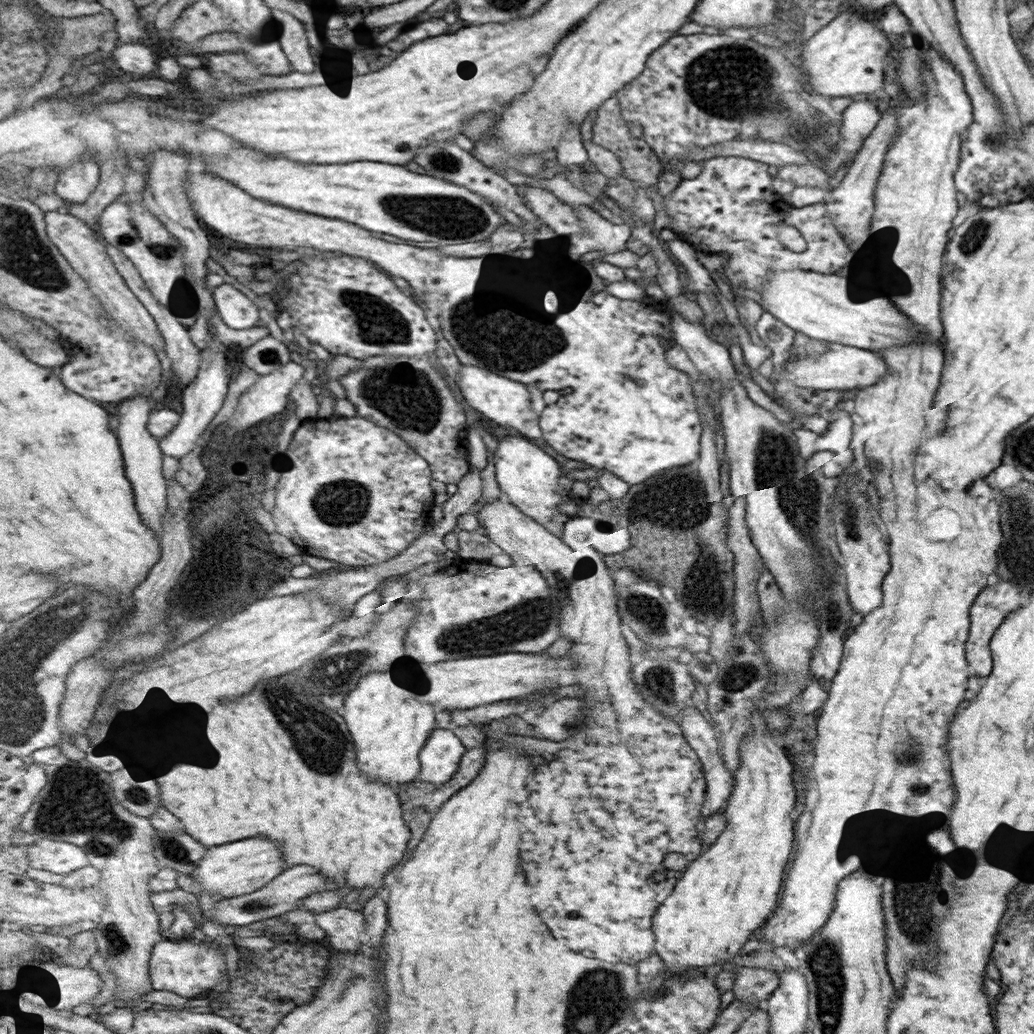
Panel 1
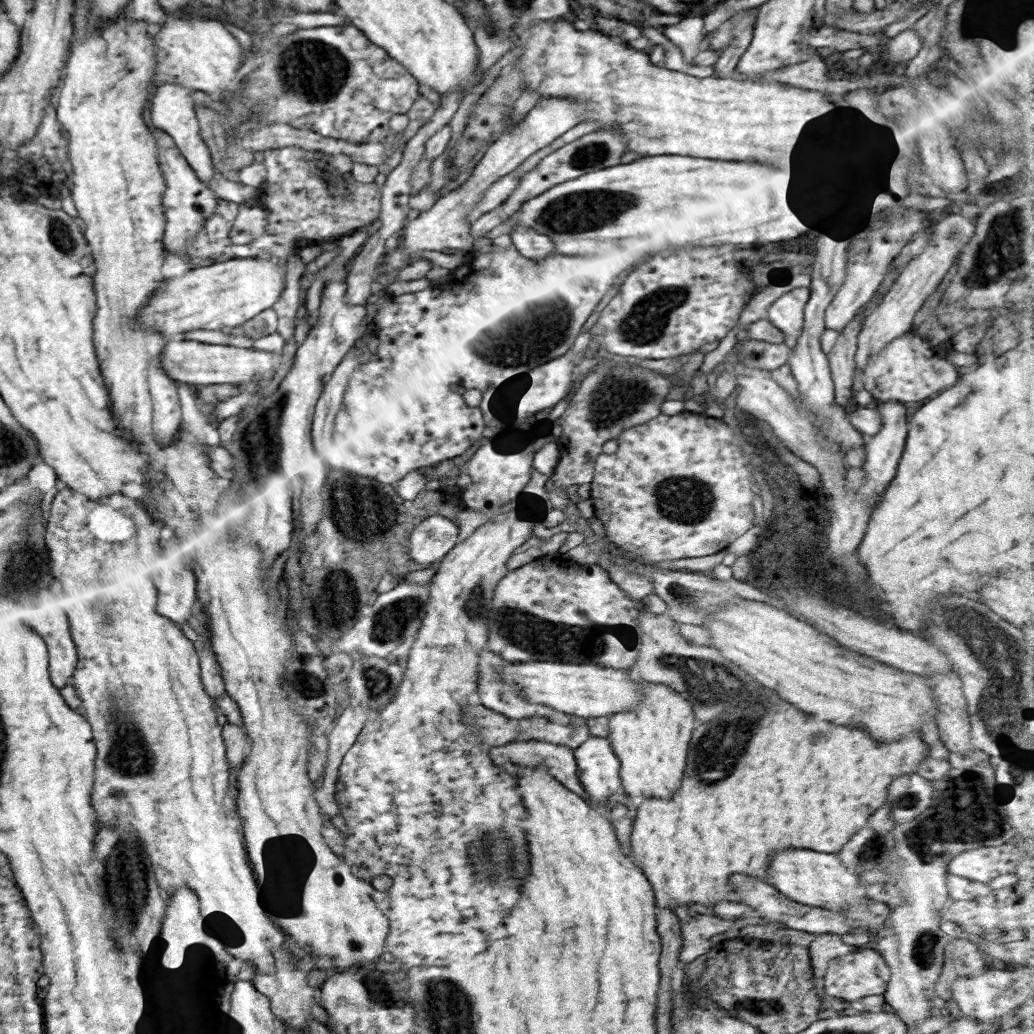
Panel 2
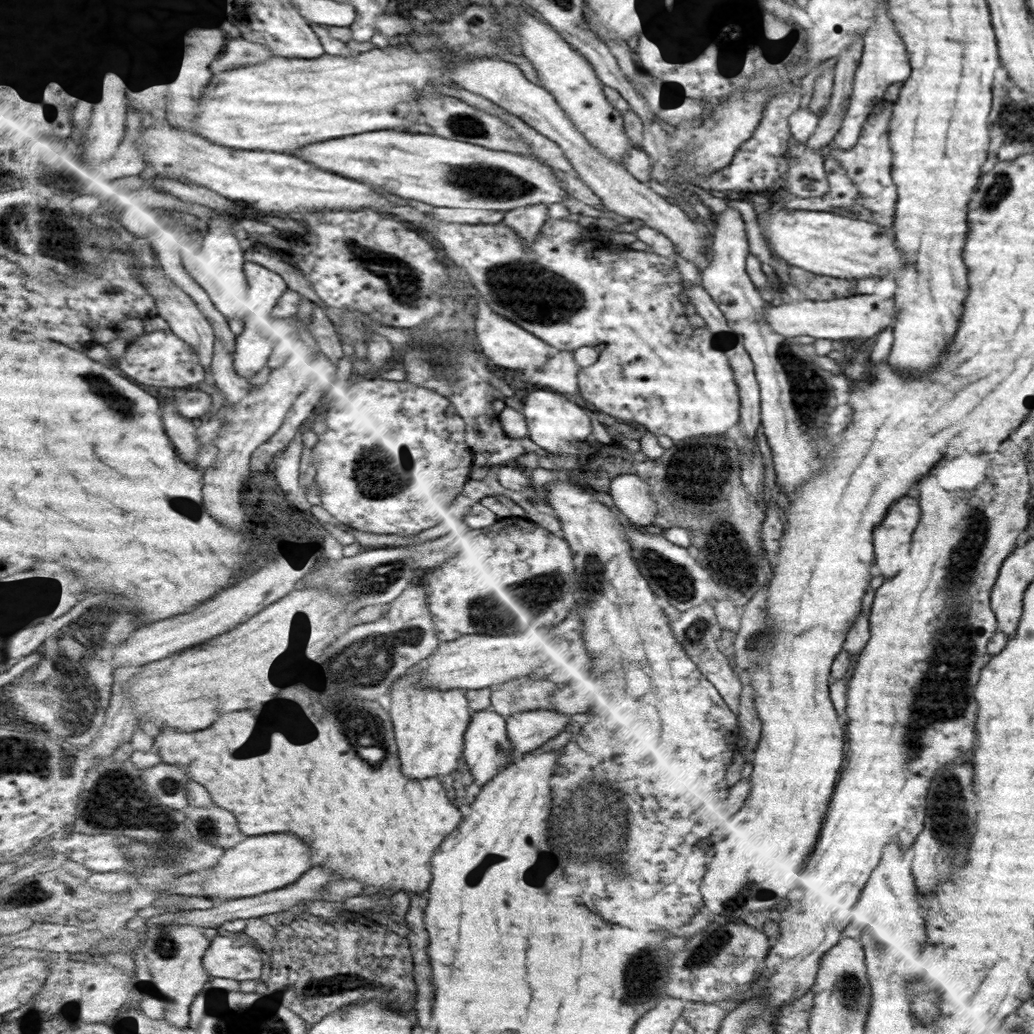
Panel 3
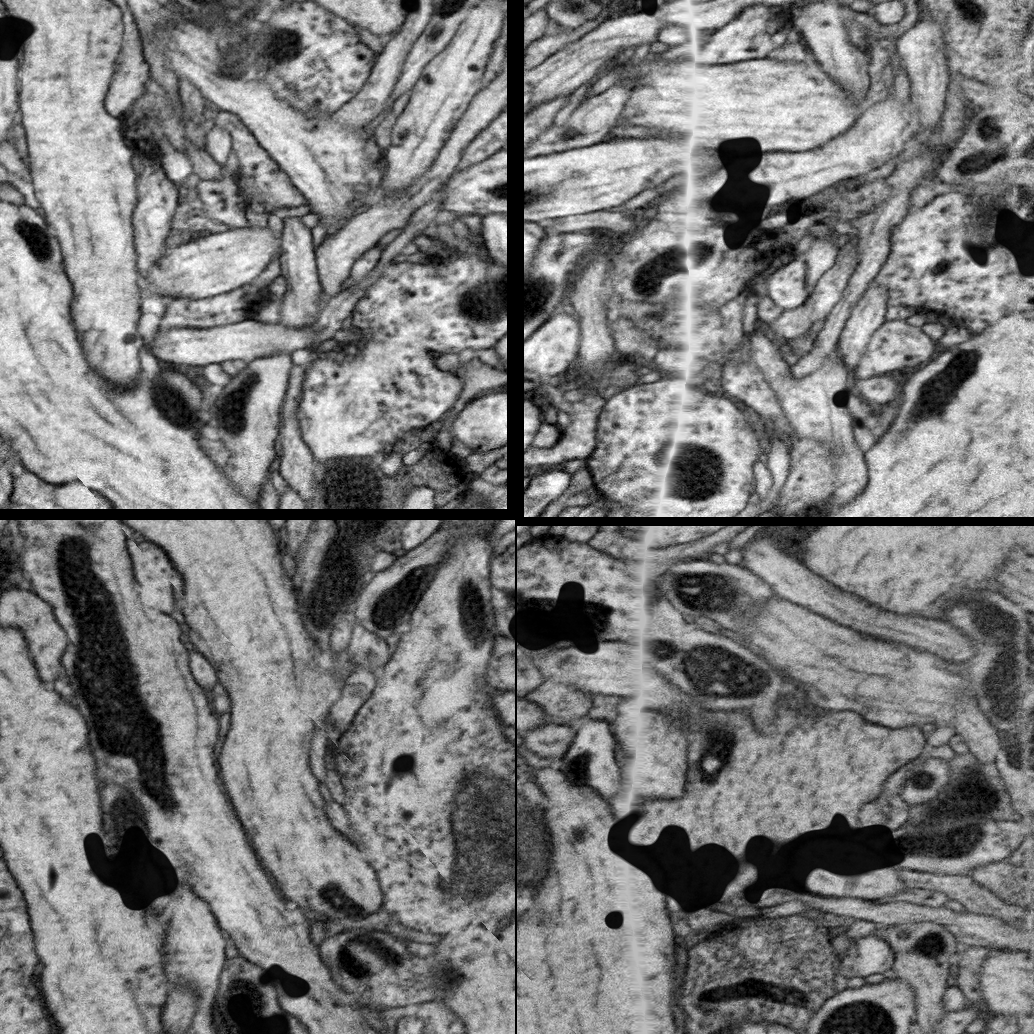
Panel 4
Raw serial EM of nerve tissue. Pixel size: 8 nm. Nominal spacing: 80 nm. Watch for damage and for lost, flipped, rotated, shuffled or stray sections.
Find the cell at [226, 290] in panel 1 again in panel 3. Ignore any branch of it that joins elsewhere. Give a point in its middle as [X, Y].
[267, 286]

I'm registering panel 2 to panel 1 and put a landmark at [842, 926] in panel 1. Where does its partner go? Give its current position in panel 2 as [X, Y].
[194, 932]

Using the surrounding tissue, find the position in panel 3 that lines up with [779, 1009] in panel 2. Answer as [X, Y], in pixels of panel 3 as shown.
[316, 988]

